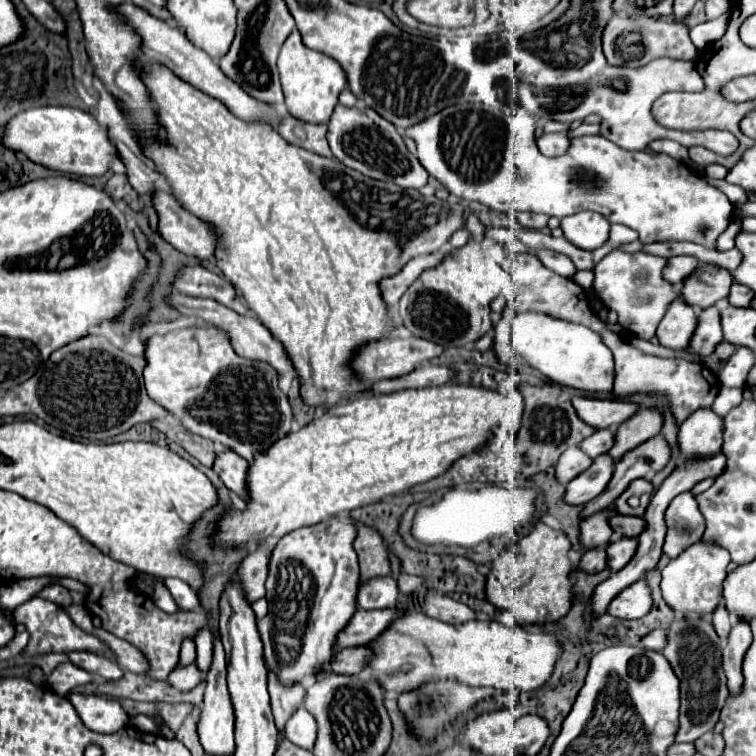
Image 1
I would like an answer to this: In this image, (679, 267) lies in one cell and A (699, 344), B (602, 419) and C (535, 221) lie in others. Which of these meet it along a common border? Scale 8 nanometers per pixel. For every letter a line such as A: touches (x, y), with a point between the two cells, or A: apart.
A: apart
B: apart
C: apart

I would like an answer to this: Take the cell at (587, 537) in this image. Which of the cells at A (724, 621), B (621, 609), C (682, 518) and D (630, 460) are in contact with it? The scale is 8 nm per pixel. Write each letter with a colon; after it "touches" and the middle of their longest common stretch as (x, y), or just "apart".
A: apart
B: apart
C: apart
D: touches (595, 513)

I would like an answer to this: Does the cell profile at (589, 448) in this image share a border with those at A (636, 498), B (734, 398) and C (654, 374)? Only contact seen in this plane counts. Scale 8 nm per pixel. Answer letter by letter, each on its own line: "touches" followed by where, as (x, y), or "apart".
A: apart
B: apart
C: apart

